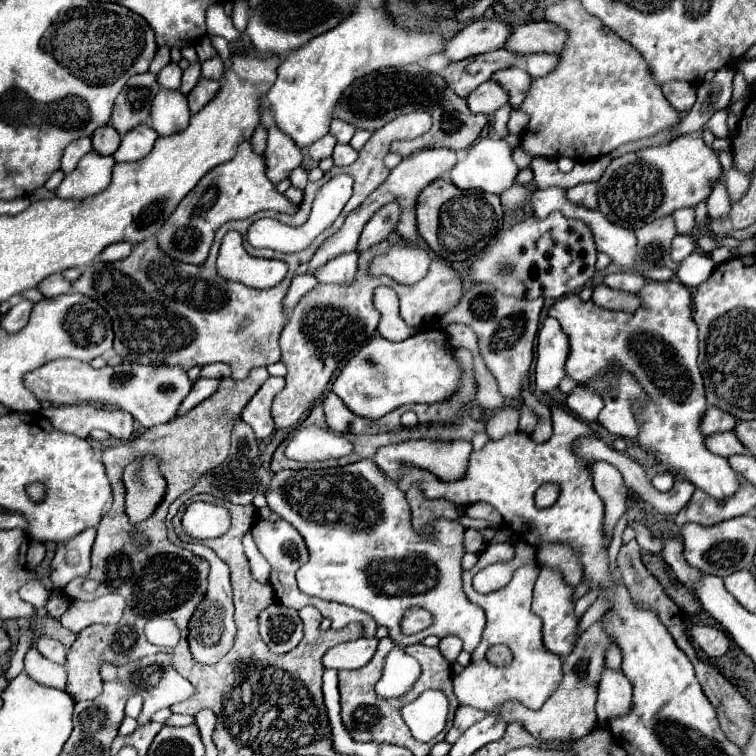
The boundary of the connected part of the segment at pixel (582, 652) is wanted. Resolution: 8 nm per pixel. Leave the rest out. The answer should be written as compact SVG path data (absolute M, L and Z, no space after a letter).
M598 625L598 635L582 635L574 647L574 651L564 657L564 679L560 689L552 693L548 703L542 709L532 711L520 707L520 703L506 703L500 713L508 723L516 721L540 741L578 741L594 731L596 727L596 691L600 683L600 675L604 671L604 653L614 645L614 639L604 631L604 625Z

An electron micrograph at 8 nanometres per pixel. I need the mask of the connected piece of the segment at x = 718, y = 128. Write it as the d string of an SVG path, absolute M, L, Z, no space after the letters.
M728 108L716 112L705 124L703 129L712 131L717 138L726 138L729 132L726 122L728 117L727 112Z

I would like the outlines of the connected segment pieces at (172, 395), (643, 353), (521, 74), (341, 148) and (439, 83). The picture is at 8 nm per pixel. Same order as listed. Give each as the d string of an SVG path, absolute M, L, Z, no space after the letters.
M54 359L40 369L26 375L28 389L38 401L48 401L54 405L74 405L74 403L100 403L112 405L130 413L144 429L152 425L168 423L176 417L182 399L190 393L192 381L180 365L142 365L142 363L120 363L94 369L90 363L78 359Z
M666 281L666 283L648 283L638 291L644 307L640 307L636 313L620 313L620 311L608 311L592 301L582 301L576 293L564 295L554 301L548 315L558 319L564 331L570 335L570 357L566 363L568 377L572 377L576 383L584 383L592 377L598 377L600 371L608 371L614 365L634 373L638 383L648 393L648 403L642 409L636 409L636 417L642 423L640 431L640 443L646 449L652 449L656 459L666 465L672 473L682 471L688 481L692 481L698 489L706 491L714 499L728 499L740 489L740 477L730 467L726 457L714 455L706 443L704 435L700 431L700 419L706 411L706 395L704 395L704 381L702 373L698 369L698 329L692 319L692 297L688 289L682 283Z
M508 67L504 71L498 71L496 75L492 75L494 81L502 83L502 87L508 91L510 99L512 99L512 107L520 107L528 89L530 89L530 83L532 83L532 77L522 69L522 67Z
M338 143L336 149L334 149L332 159L334 159L336 165L352 165L352 163L358 159L358 151L352 149L350 145L340 145L340 143Z
M404 65L404 67L386 67L386 69L378 69L372 71L360 79L356 79L344 93L342 101L336 107L336 117L352 123L354 127L360 129L368 129L368 131L376 131L380 127L384 127L388 121L396 119L402 113L410 113L410 111L428 111L434 119L432 129L428 133L424 133L418 139L410 139L410 141L394 141L392 143L392 153L398 153L402 157L408 157L420 149L428 149L428 147L446 147L446 149L468 149L480 135L480 131L484 129L484 125L488 123L486 115L474 115L464 97L458 97L454 91L450 91L450 87L446 85L446 81L430 71L424 71L424 67L420 65Z

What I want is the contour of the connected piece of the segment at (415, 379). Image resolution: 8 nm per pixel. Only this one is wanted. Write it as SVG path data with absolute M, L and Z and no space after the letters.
M444 329L418 331L404 341L388 341L376 335L344 365L332 391L352 413L366 419L380 419L408 403L442 403L456 393L464 375L452 351Z

